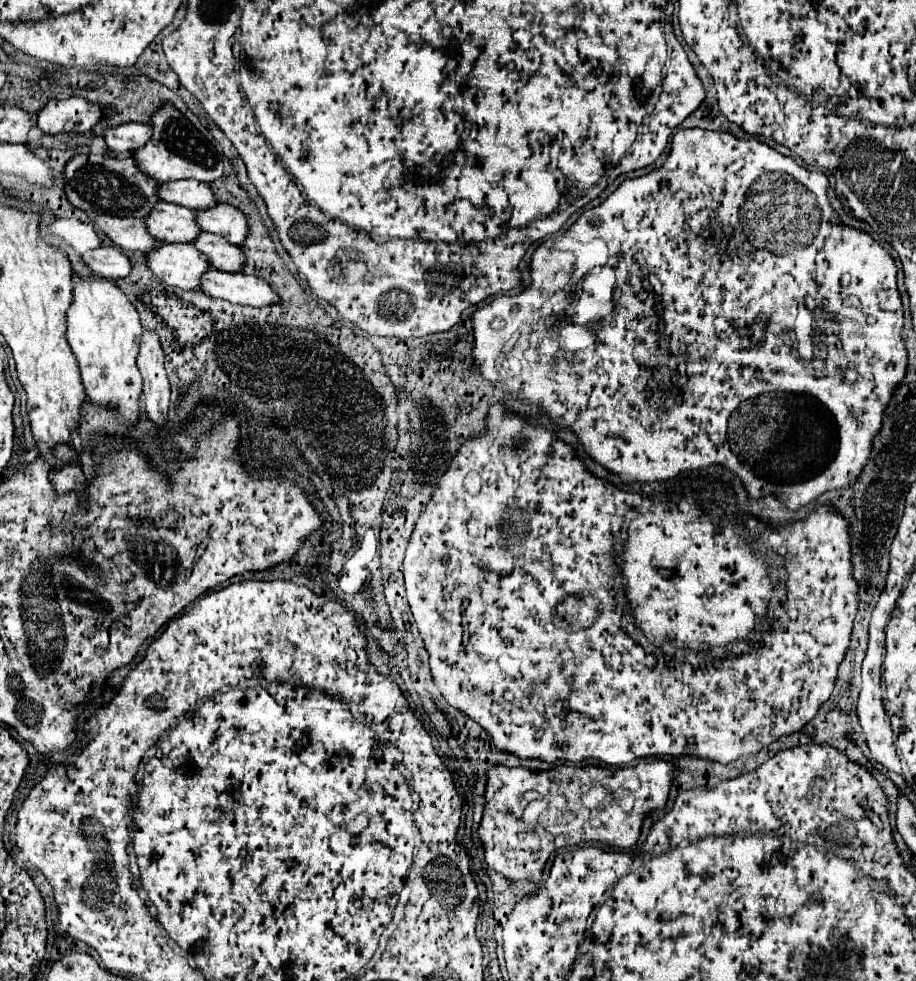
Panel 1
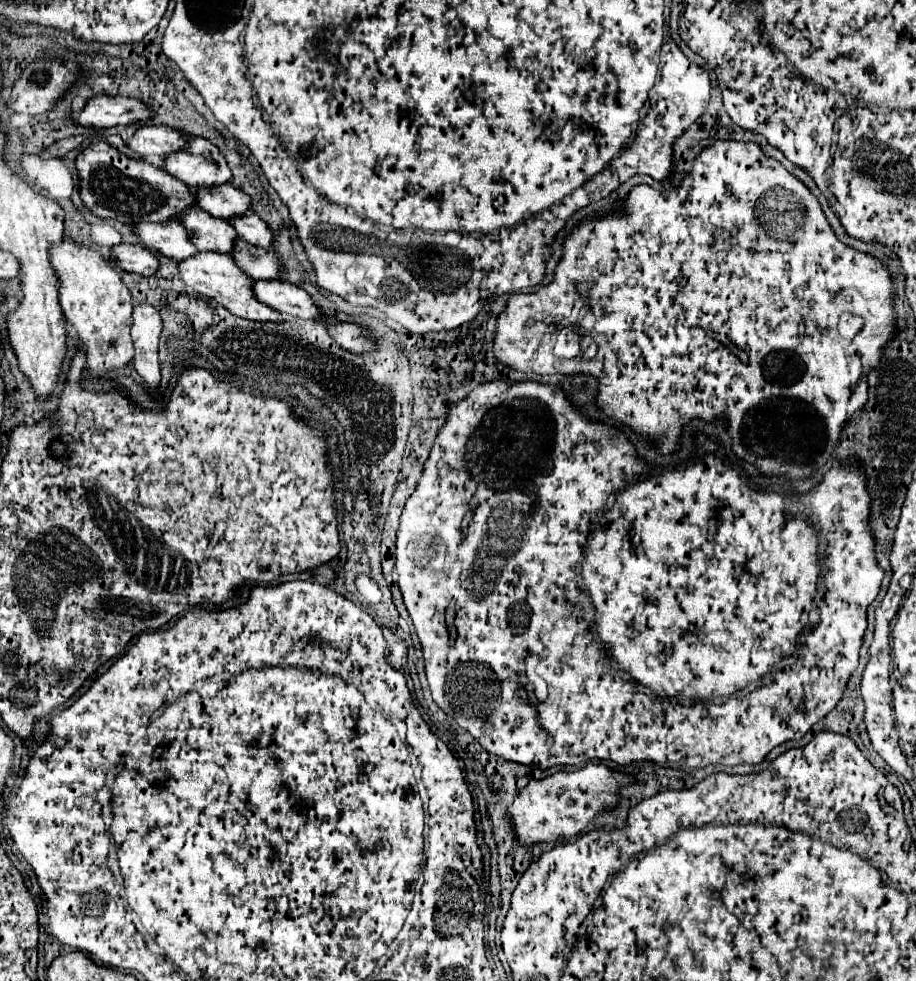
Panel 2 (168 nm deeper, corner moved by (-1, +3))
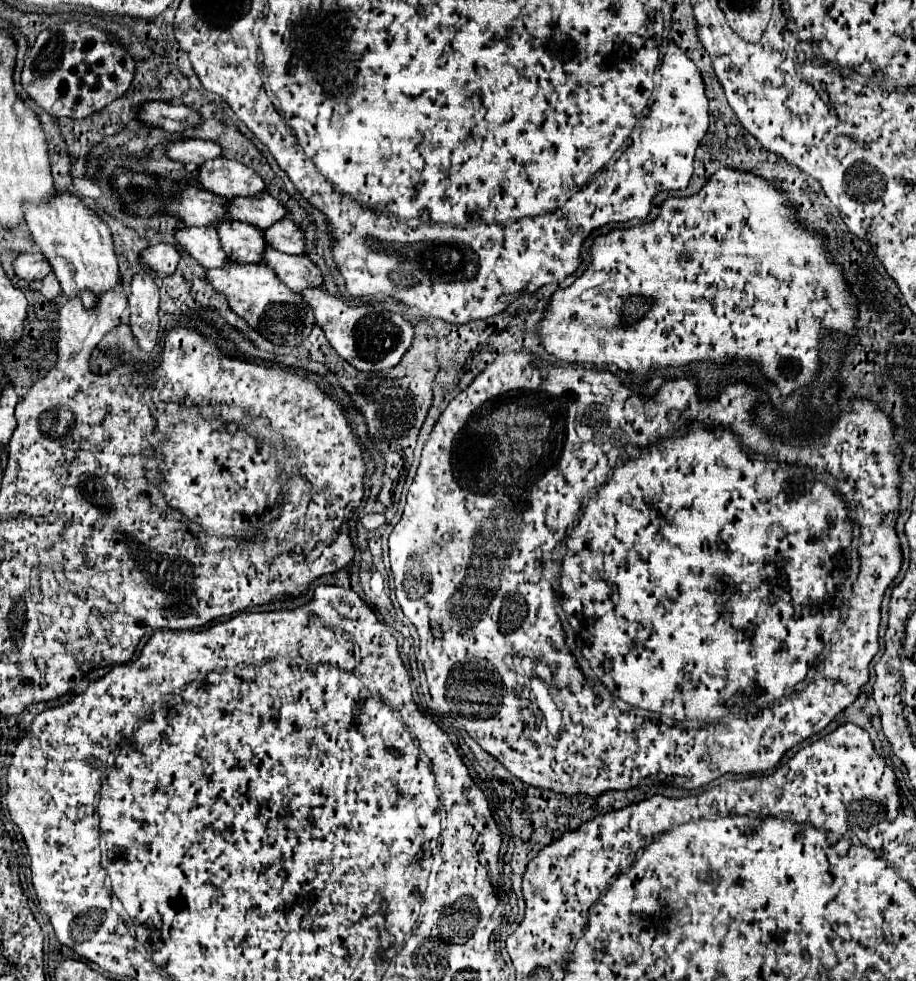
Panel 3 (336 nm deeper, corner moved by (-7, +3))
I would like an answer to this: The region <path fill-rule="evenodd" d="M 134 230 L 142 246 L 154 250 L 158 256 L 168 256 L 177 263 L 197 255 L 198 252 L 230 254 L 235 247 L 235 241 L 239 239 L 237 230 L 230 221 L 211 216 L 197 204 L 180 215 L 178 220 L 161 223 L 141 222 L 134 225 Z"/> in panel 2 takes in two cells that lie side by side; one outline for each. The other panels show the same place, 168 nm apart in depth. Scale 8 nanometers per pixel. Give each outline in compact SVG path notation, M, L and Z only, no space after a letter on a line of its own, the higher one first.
M197 204L190 207L189 211L180 215L178 221L187 230L188 237L196 246L198 252L230 254L233 251L233 247L235 247L235 241L239 239L237 230L235 230L230 221L211 216L211 214L202 210Z
M178 220L161 223L141 222L134 225L142 246L154 250L156 255L168 256L178 262L198 254L188 232Z

